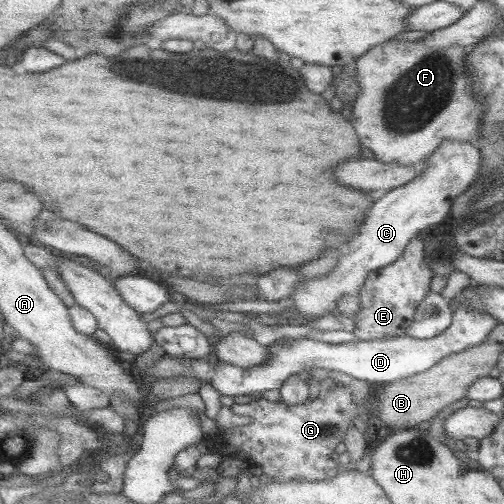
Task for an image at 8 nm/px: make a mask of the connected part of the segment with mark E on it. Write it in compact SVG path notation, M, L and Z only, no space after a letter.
M427 235L414 238L407 245L402 257L367 277L366 284L359 294L361 310L353 318L354 334L361 341L405 336L406 330L414 324L419 305L432 292L432 280L435 275L434 270L425 263L426 243Z

